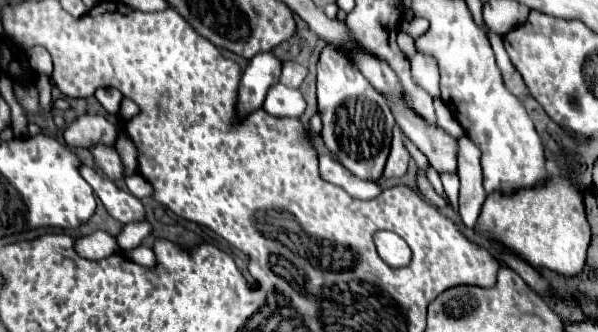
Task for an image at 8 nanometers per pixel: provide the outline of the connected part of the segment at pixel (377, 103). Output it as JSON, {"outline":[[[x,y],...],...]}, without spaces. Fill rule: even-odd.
{"outline":[[[324,46],[316,70],[316,96],[318,114],[322,118],[322,142],[334,156],[338,156],[340,164],[344,164],[358,178],[378,180],[390,152],[390,138],[394,128],[394,114],[390,112],[390,104],[386,104],[386,100],[382,100],[382,96],[378,96],[374,88],[370,88],[370,82],[362,76],[362,72],[354,70],[354,64],[346,60],[346,52],[334,52],[334,48]]]}

